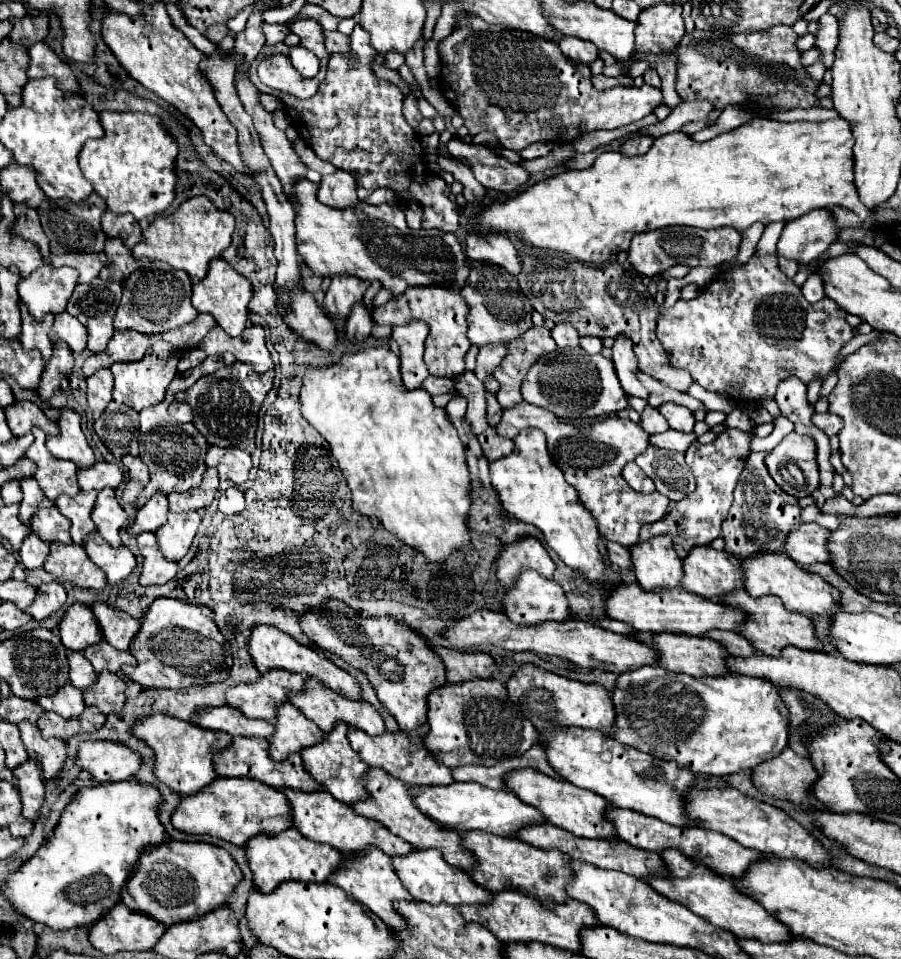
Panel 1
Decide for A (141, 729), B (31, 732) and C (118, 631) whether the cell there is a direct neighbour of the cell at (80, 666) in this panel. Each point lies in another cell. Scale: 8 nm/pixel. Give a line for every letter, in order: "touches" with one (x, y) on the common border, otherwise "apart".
A: apart
B: apart
C: apart

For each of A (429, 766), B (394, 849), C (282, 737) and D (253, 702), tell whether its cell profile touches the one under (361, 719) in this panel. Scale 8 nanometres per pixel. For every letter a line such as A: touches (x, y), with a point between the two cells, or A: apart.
A: touches (367, 732)
B: apart
C: touches (306, 716)
D: touches (297, 691)

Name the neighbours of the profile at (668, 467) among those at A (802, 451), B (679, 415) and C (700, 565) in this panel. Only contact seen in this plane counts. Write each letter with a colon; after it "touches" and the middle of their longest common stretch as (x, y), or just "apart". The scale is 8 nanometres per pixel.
A: apart
B: apart
C: apart

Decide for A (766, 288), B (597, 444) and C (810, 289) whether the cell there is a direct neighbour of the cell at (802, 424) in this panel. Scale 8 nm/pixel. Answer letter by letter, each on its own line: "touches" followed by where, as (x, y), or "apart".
A: touches (785, 379)
B: apart
C: apart

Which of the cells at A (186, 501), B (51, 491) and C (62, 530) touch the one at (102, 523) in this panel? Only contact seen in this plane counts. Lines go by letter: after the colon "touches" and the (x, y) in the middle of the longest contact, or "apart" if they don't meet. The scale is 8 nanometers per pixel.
A: apart
B: apart
C: apart

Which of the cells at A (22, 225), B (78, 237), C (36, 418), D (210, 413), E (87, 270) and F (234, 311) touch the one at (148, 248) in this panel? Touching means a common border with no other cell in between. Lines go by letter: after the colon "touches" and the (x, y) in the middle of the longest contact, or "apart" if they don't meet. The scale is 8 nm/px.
A: apart
B: apart
C: apart
D: apart
E: apart
F: touches (208, 269)

